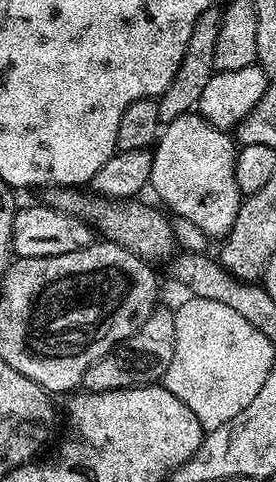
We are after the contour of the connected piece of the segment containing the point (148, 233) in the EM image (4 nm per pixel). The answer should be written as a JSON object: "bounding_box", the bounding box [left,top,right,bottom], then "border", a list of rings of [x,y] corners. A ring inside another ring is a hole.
{"bounding_box":[41,186,176,264],"border":[[[52,186],[43,189],[41,194],[41,205],[86,223],[105,241],[132,252],[146,262],[158,264],[161,258],[169,259],[175,253],[176,243],[170,227],[171,219],[157,205],[154,207],[149,206],[146,202],[138,202],[142,200],[110,198],[76,186]]]}

